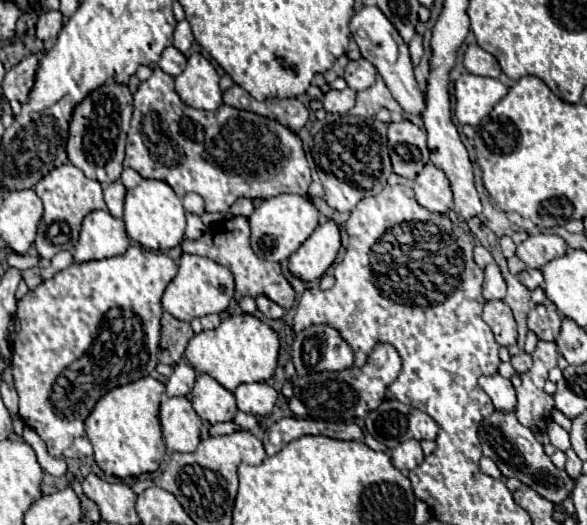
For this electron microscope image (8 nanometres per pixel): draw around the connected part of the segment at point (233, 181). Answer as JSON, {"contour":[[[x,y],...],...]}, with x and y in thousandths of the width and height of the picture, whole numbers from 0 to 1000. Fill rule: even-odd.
{"contour":[[[261,124],[261,143],[257,150],[250,150],[247,158],[240,158],[240,166],[233,170],[230,185],[227,185],[227,227],[223,227],[223,246],[216,253],[216,291],[213,291],[213,307],[210,314],[230,322],[240,337],[247,341],[271,341],[271,345],[281,345],[291,352],[291,360],[298,364],[302,375],[312,375],[315,368],[339,368],[346,379],[349,379],[349,402],[356,406],[383,406],[390,402],[390,394],[417,375],[417,379],[428,379],[428,383],[451,383],[451,379],[462,379],[468,371],[479,371],[479,368],[503,368],[503,371],[513,371],[513,375],[523,375],[523,356],[530,352],[530,322],[526,322],[526,310],[523,310],[523,299],[520,299],[520,288],[516,288],[516,276],[513,276],[513,265],[503,250],[496,250],[492,242],[479,238],[475,230],[468,227],[458,227],[458,223],[448,223],[448,219],[438,219],[438,215],[428,215],[428,211],[411,211],[411,208],[400,208],[400,204],[390,204],[390,200],[376,200],[373,208],[366,211],[339,211],[339,208],[329,208],[322,200],[315,200],[305,181],[298,177],[295,170],[295,147],[278,139],[267,124]]]}

